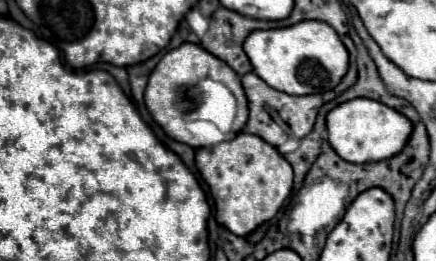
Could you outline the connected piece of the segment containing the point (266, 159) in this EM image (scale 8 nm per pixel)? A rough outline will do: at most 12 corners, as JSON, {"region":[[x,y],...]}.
{"region":[[246,131],[200,149],[216,221],[240,237],[294,185],[278,149]]}

